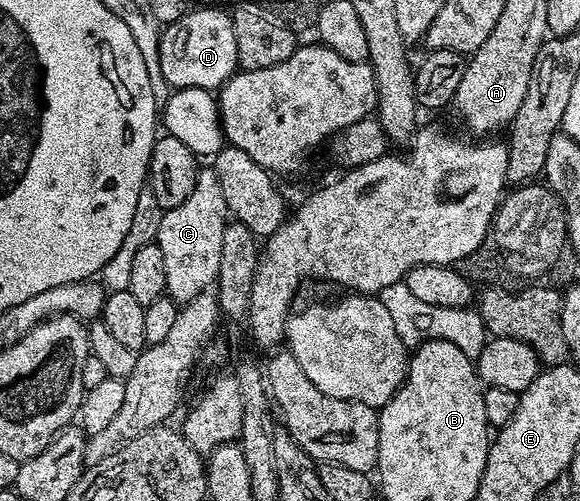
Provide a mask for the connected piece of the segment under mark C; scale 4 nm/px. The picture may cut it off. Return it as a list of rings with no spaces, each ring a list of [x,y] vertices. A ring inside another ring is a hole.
[[[199,168],[196,187],[192,195],[188,195],[188,199],[184,199],[180,207],[172,207],[163,212],[156,242],[160,247],[160,252],[164,255],[164,279],[167,294],[178,302],[179,306],[190,304],[217,282],[220,271],[220,242],[224,239],[227,224],[228,210],[224,199],[224,187],[220,187],[220,179],[214,174],[213,168]]]

